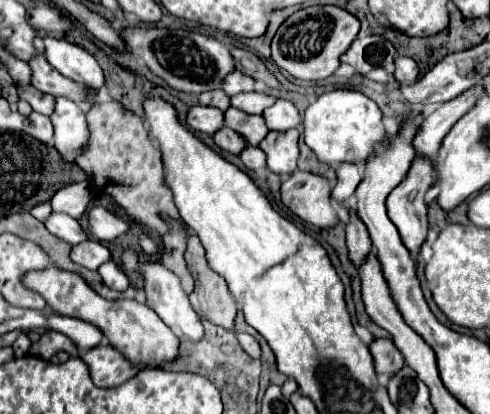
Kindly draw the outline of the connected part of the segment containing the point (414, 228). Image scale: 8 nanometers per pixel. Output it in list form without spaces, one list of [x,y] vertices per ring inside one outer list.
[[[415,159],[411,169],[409,169],[409,173],[407,173],[407,177],[387,197],[389,219],[397,227],[399,235],[403,239],[403,245],[409,249],[411,255],[417,255],[421,251],[421,245],[427,239],[429,223],[427,223],[427,205],[425,205],[423,197],[431,189],[431,185],[433,185],[433,165],[431,165],[431,159]]]

